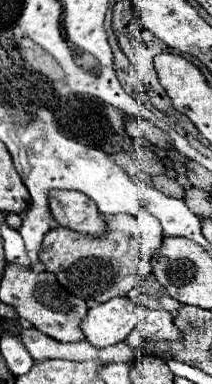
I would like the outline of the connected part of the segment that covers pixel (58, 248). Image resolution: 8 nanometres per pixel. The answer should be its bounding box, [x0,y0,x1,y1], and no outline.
[39,212,161,302]

